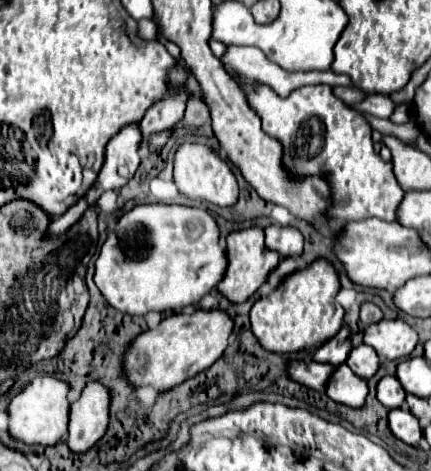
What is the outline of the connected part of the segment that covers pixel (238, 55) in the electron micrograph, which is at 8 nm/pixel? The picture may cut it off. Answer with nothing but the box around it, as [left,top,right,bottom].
[221,46,351,96]

